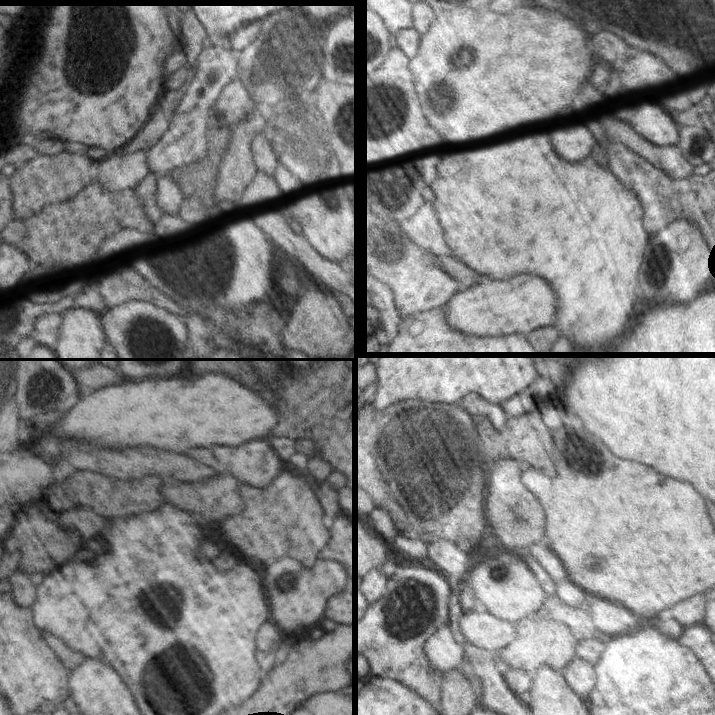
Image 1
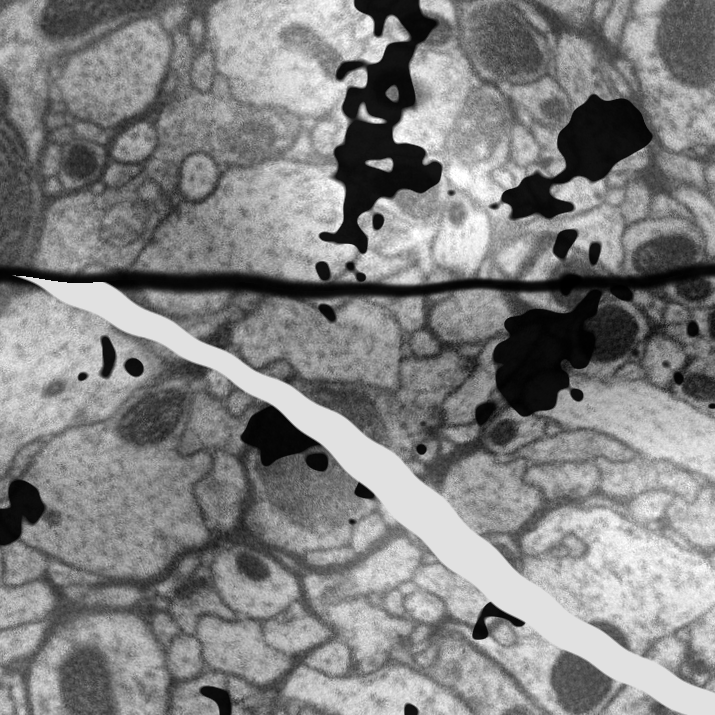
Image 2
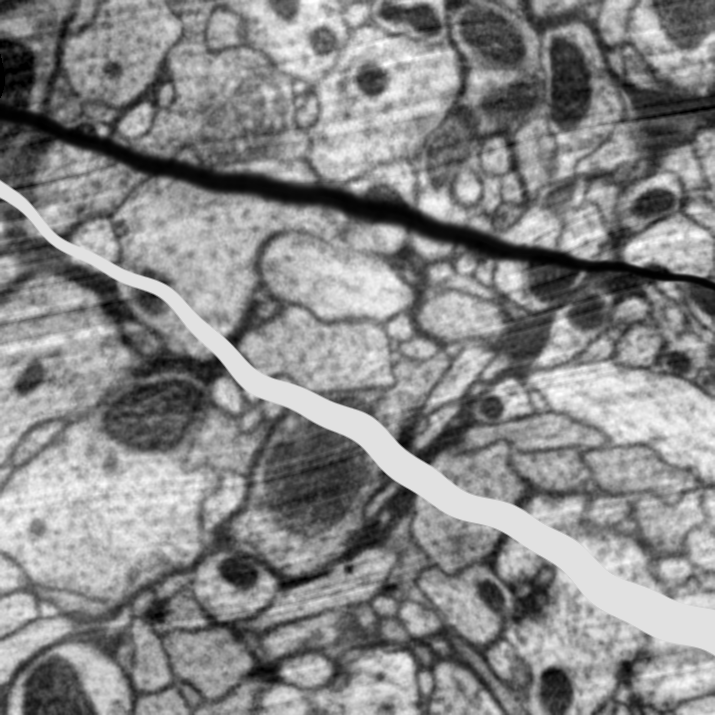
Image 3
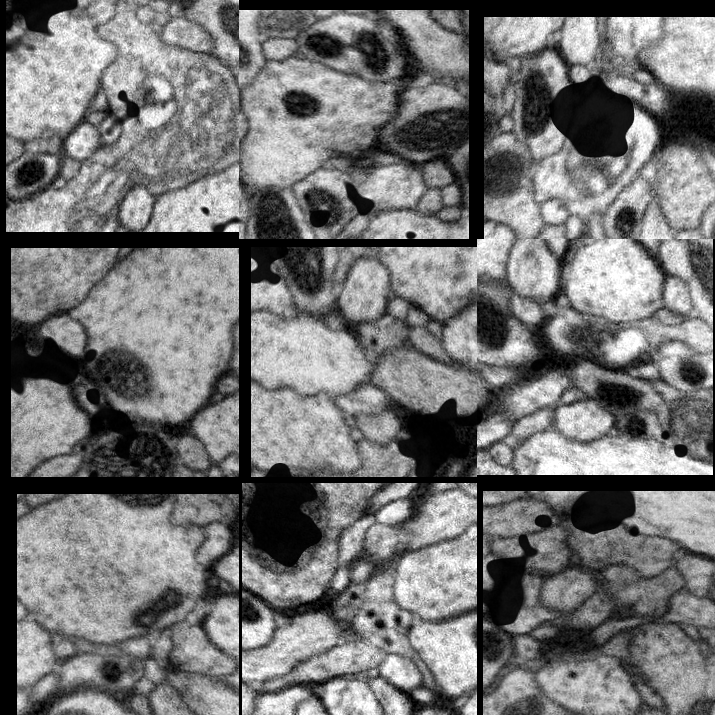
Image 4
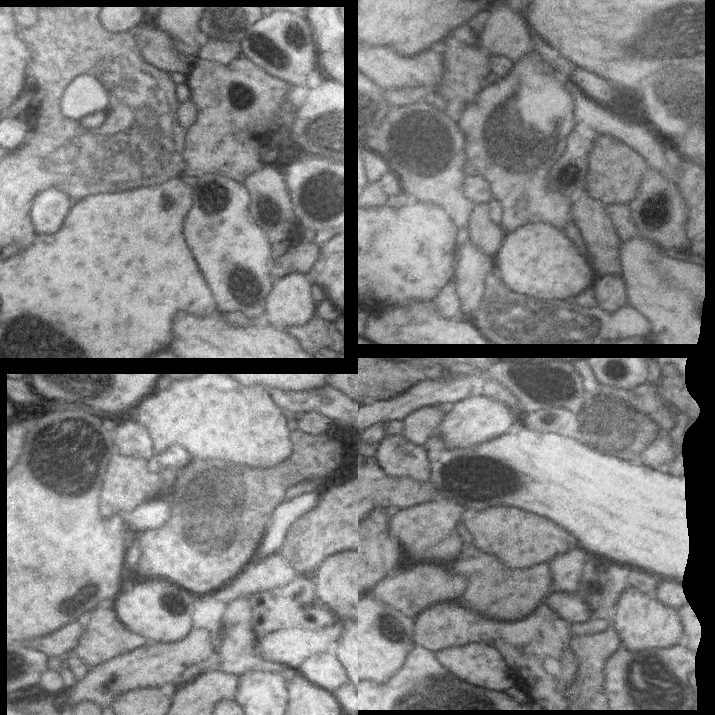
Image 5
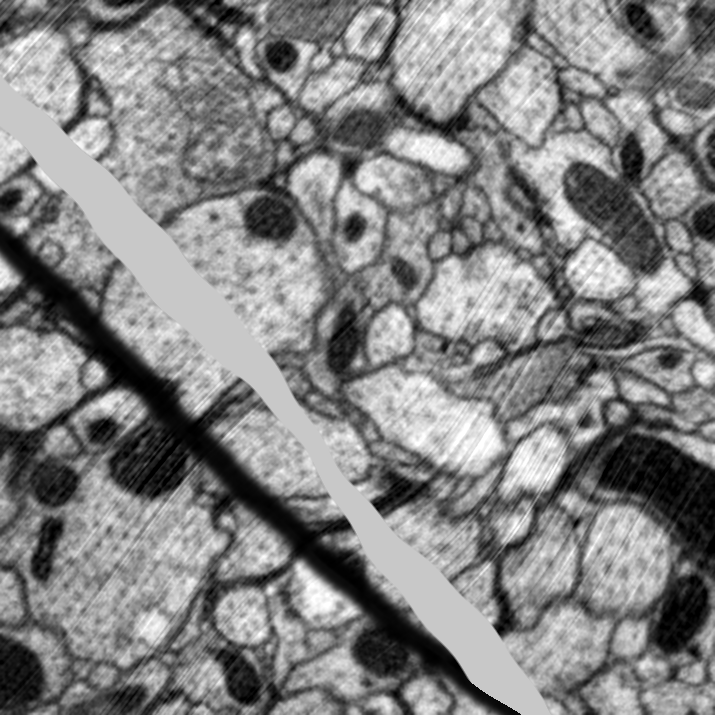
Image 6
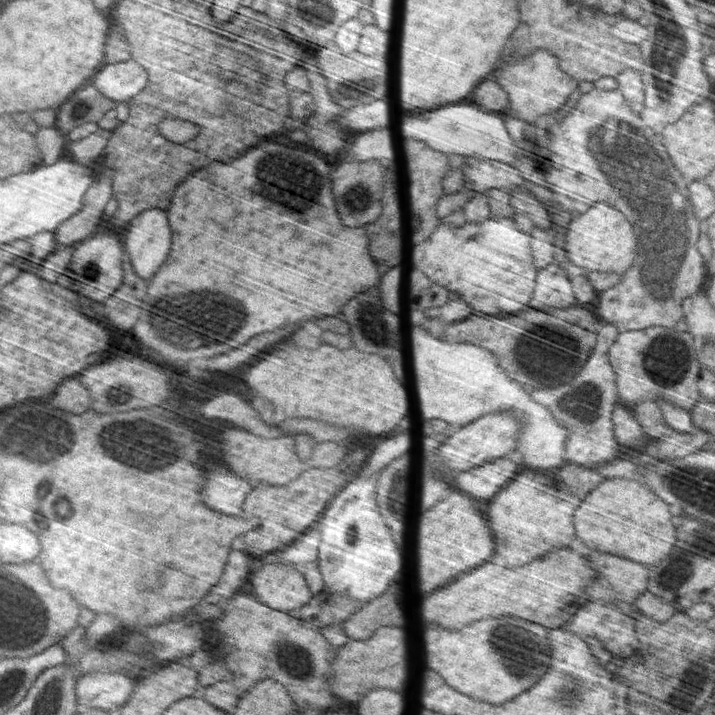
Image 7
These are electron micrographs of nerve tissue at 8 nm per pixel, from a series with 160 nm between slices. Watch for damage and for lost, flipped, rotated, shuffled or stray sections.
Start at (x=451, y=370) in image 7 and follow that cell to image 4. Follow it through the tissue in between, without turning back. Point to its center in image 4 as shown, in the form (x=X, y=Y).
(x=304, y=353)

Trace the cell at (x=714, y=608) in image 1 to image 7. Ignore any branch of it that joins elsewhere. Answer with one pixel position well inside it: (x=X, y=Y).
(x=13, y=543)

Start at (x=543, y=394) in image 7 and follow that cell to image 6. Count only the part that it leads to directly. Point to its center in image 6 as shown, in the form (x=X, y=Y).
(x=582, y=412)

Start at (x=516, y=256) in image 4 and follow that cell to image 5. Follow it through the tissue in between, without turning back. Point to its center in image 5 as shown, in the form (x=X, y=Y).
(x=473, y=267)

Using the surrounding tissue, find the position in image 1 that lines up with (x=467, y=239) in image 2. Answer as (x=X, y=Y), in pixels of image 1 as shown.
(x=328, y=238)

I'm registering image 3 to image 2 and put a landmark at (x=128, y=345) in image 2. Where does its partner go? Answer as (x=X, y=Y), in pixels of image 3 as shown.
(x=130, y=328)

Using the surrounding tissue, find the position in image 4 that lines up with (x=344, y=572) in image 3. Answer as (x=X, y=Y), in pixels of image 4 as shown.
(x=327, y=610)

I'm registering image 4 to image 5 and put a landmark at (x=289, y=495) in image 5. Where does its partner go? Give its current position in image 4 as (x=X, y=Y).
(x=360, y=511)

